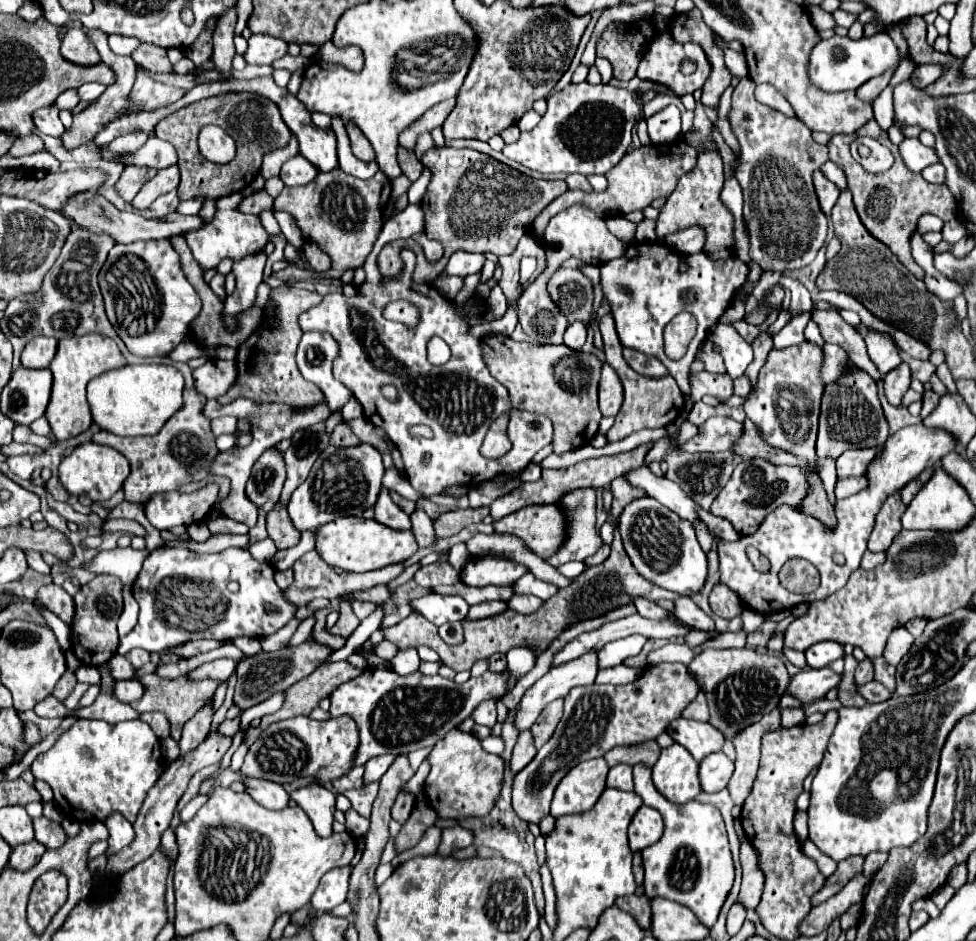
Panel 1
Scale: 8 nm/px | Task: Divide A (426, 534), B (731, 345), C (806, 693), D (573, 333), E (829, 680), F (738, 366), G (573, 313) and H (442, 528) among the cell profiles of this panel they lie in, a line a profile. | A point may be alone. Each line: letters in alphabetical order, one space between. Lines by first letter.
A
B F
C E
D
G
H

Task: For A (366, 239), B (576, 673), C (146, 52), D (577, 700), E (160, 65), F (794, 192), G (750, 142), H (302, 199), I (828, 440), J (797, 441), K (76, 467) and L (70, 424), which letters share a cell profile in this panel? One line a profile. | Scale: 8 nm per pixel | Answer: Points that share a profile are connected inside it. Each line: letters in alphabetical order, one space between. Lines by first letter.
A H
B
C E
D
F G
I
J
K
L

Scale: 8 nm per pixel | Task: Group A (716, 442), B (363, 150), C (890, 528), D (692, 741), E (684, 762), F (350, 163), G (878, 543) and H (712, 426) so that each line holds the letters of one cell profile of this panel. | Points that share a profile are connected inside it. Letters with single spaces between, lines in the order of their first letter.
A H
B
C G
D
E
F

